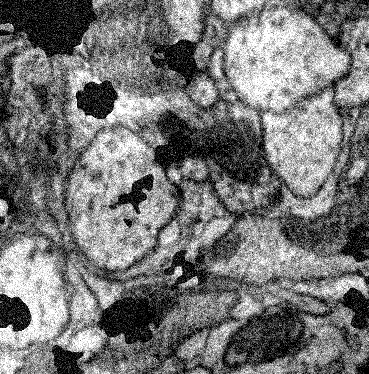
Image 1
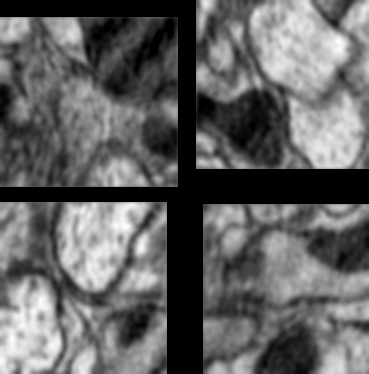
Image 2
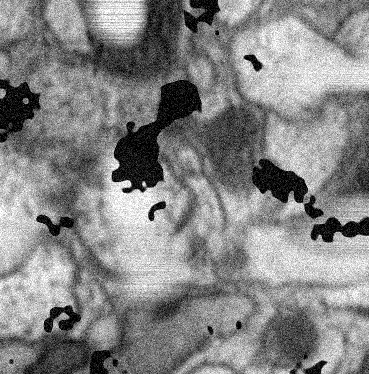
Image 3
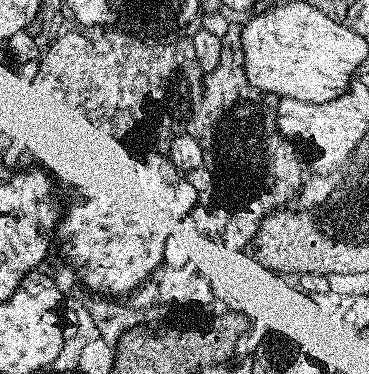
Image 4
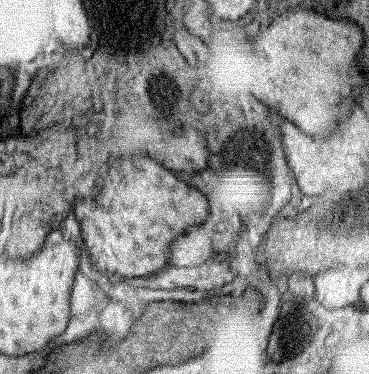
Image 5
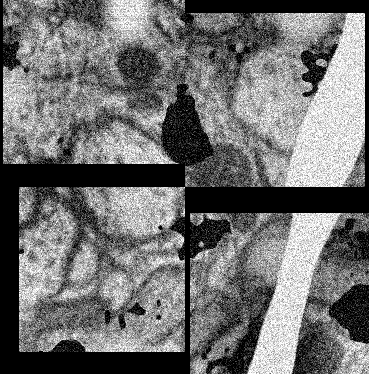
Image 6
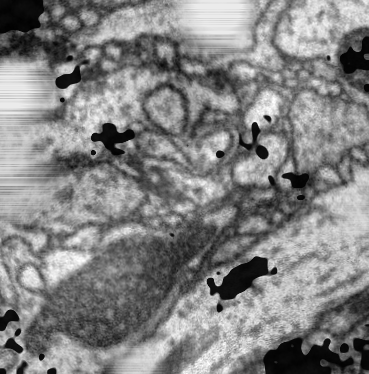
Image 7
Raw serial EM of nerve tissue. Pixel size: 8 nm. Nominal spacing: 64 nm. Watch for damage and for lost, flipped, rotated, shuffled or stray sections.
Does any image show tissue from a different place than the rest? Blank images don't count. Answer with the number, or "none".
7

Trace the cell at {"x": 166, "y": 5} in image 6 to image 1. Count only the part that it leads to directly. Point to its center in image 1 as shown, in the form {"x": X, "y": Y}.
{"x": 202, "y": 90}

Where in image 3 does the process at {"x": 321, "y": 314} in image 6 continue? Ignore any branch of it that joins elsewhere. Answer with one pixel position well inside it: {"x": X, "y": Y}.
{"x": 306, "y": 298}

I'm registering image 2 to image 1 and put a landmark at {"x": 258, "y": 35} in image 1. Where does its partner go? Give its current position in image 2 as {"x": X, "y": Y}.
{"x": 271, "y": 13}

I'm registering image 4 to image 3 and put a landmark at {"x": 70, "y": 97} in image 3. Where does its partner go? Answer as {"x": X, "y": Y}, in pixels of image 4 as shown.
{"x": 89, "y": 74}

